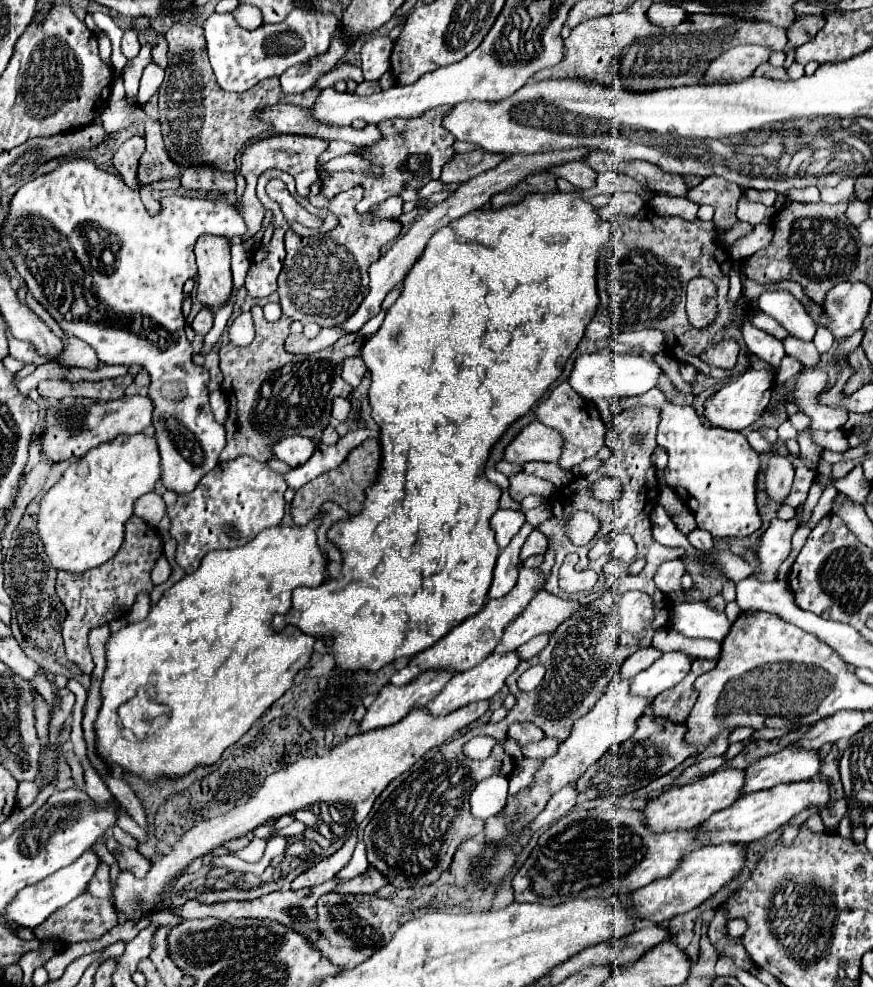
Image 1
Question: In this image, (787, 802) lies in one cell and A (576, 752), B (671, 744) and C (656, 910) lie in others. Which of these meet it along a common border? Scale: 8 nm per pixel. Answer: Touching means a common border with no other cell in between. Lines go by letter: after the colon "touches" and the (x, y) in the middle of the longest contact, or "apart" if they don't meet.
A: apart
B: apart
C: touches (726, 842)

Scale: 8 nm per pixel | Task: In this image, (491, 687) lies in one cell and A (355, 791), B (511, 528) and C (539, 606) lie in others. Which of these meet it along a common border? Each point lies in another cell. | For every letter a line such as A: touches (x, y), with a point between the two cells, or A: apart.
A: touches (455, 708)
B: apart
C: touches (505, 652)

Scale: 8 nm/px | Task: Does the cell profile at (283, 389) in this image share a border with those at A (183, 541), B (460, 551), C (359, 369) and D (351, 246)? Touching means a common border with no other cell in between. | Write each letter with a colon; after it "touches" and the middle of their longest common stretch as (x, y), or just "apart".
A: touches (244, 455)
B: touches (361, 346)
C: touches (341, 370)
D: touches (288, 316)

